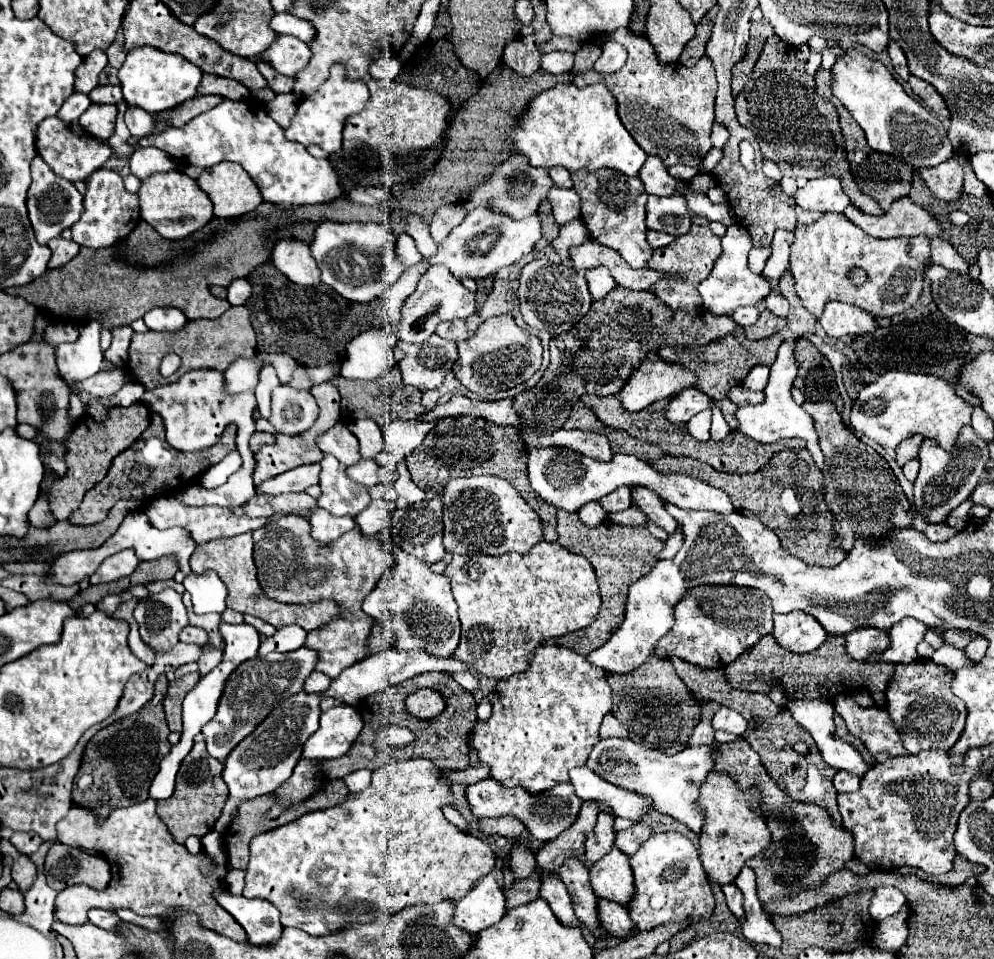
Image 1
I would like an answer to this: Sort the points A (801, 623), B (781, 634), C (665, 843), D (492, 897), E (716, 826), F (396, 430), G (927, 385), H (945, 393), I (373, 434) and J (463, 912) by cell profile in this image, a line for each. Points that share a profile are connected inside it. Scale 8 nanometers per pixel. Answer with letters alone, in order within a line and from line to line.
A B
C
D J
E
F
G H
I

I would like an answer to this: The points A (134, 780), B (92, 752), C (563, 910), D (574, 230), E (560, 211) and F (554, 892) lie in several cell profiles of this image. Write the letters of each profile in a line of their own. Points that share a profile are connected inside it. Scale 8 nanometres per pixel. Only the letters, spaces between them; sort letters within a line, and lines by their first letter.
A B
C F
D
E

